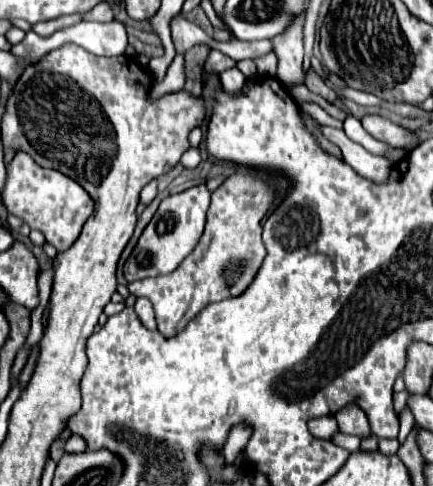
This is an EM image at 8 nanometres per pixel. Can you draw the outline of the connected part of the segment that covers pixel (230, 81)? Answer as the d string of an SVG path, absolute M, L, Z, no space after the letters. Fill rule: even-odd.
M235 66L225 70L225 72L221 72L219 78L221 78L221 86L223 86L225 92L239 90L245 83L244 74Z

